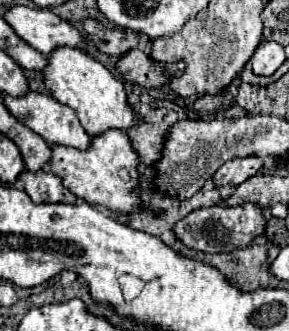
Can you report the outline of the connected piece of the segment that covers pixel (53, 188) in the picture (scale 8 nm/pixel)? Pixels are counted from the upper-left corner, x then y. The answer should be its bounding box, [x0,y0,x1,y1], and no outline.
[21,169,77,203]

